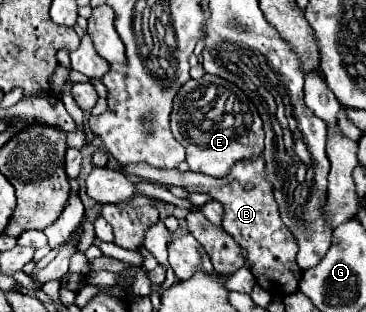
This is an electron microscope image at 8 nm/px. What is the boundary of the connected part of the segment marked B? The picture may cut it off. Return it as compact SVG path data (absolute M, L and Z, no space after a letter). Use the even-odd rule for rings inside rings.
M256 156L254 160L242 160L242 164L234 164L234 168L230 168L228 176L224 178L212 178L194 172L182 174L180 170L158 170L144 162L128 164L124 166L124 172L136 174L142 180L152 180L158 184L182 186L188 192L208 194L212 200L218 200L224 206L222 228L246 250L246 260L256 282L272 296L286 296L298 290L298 282L302 276L302 270L296 264L298 242L294 240L294 234L286 228L286 224L282 224L280 220L278 202L274 200L274 192L270 188L270 182L266 180L266 162L262 160L262 156Z

